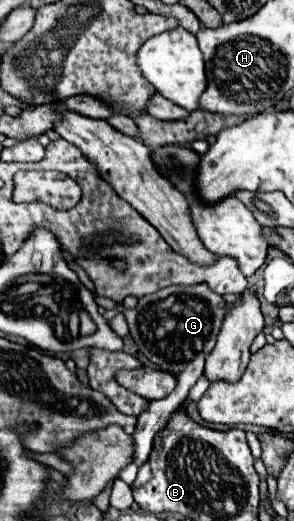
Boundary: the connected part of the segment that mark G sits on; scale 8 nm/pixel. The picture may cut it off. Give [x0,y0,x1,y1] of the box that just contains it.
[114,285,228,485]

